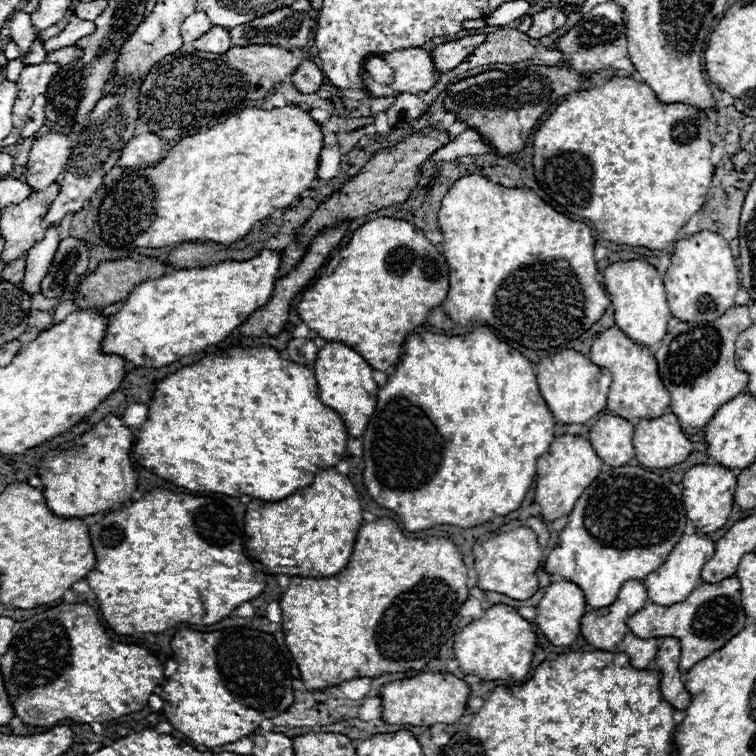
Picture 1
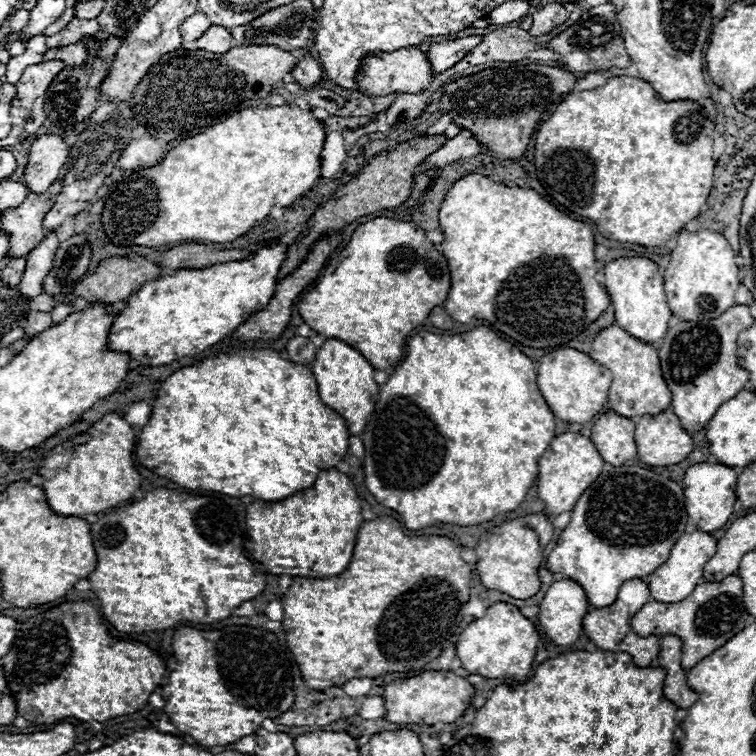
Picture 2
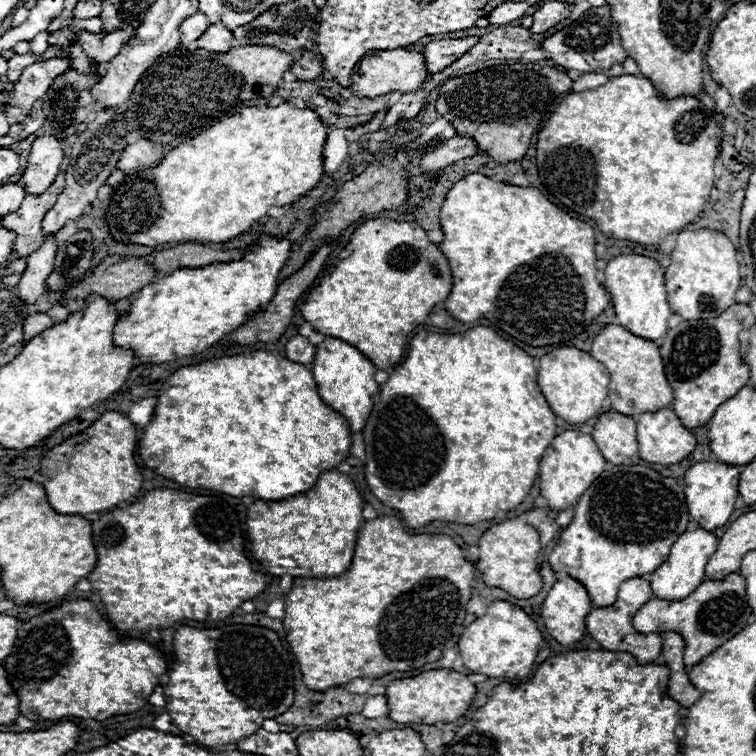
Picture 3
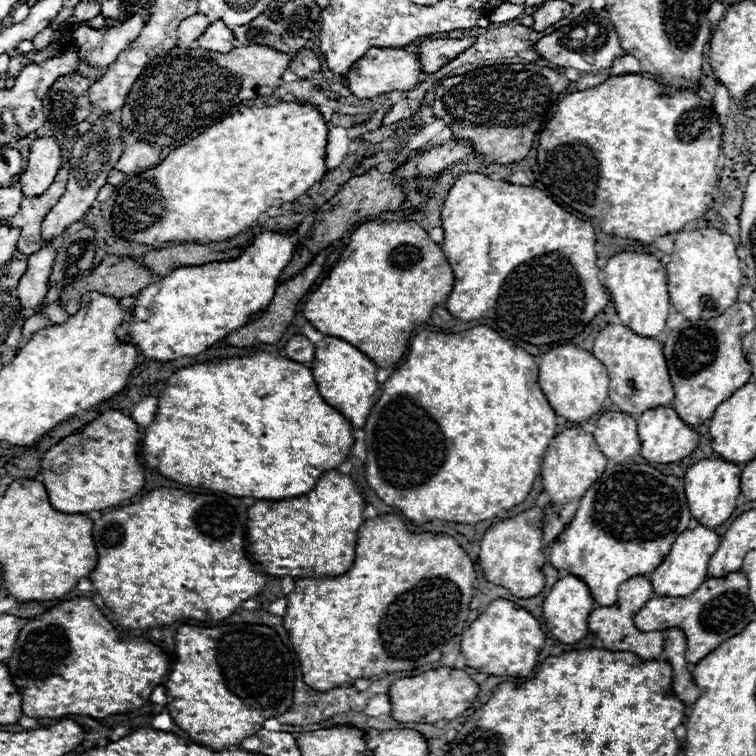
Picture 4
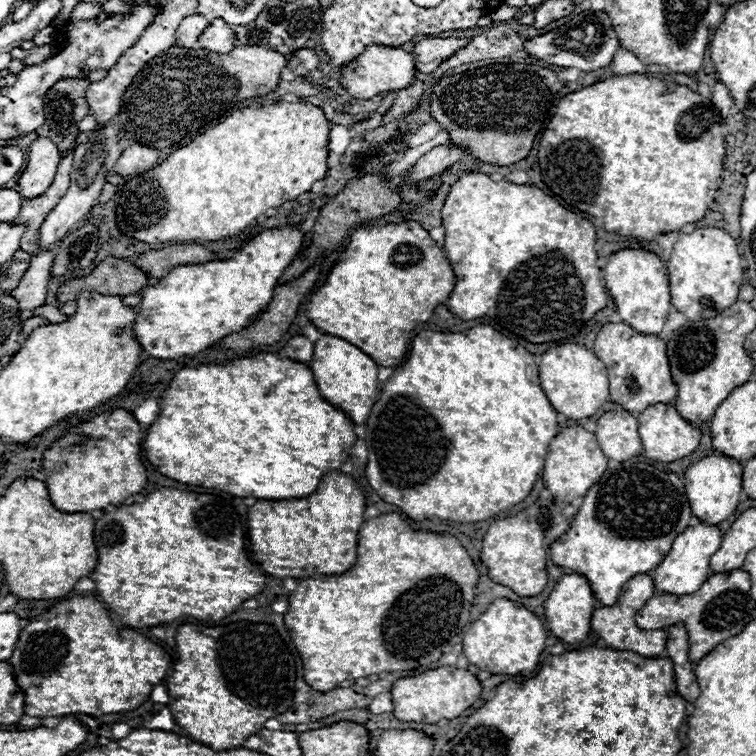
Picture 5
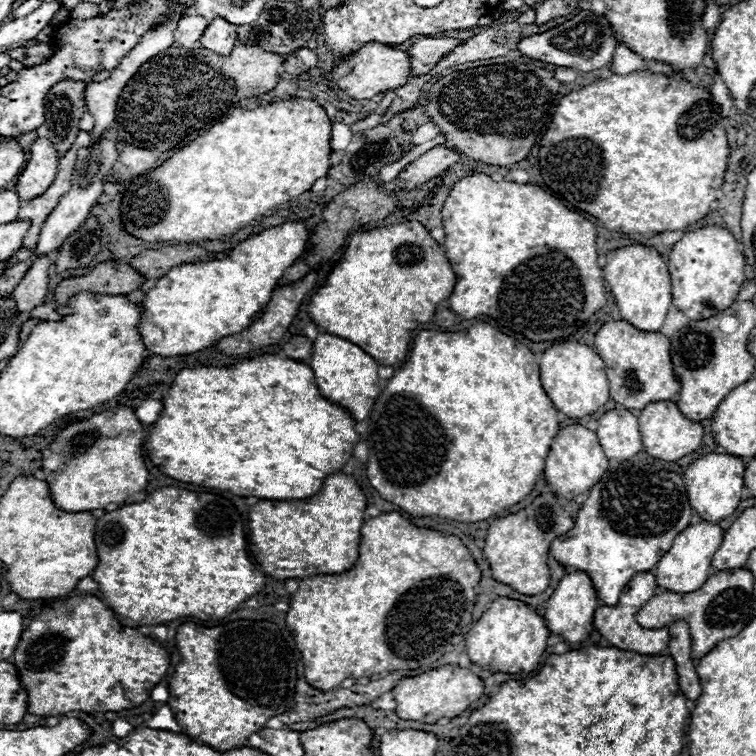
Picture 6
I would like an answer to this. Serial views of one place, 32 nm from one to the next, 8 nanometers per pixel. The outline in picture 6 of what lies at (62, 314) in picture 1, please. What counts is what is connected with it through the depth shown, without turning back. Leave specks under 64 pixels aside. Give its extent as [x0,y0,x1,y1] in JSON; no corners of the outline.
[30,304,62,320]

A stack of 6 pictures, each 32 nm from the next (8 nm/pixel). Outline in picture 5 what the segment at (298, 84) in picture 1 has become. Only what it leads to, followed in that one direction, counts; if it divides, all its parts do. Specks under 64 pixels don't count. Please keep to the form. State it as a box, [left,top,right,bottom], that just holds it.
[286,48,320,76]

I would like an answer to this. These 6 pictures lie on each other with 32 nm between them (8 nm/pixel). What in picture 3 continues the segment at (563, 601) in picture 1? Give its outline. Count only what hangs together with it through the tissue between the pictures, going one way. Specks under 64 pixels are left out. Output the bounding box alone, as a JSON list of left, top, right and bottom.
[540,578,592,644]

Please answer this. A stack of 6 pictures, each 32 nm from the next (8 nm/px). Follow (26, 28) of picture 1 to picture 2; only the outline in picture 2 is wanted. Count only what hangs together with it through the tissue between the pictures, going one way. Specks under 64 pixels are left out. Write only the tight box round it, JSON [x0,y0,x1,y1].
[10,8,28,32]

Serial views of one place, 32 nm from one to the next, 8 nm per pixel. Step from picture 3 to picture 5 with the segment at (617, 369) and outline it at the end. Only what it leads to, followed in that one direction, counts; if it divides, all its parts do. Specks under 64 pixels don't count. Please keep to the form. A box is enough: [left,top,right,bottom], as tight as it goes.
[594,324,676,412]

